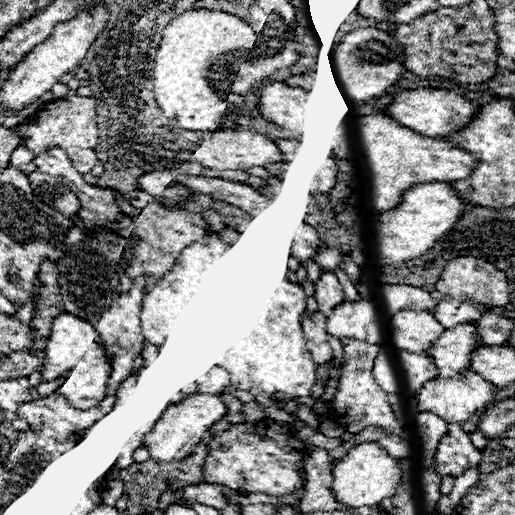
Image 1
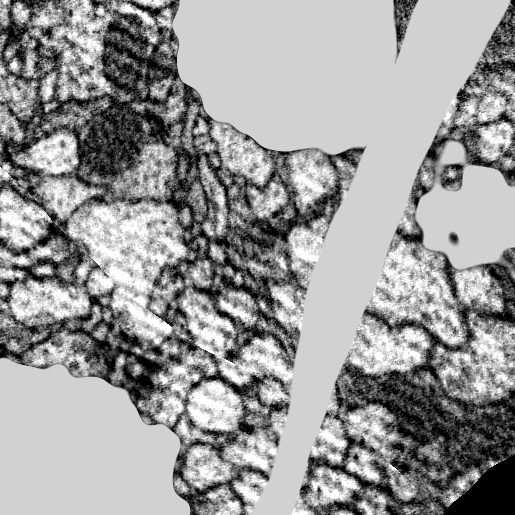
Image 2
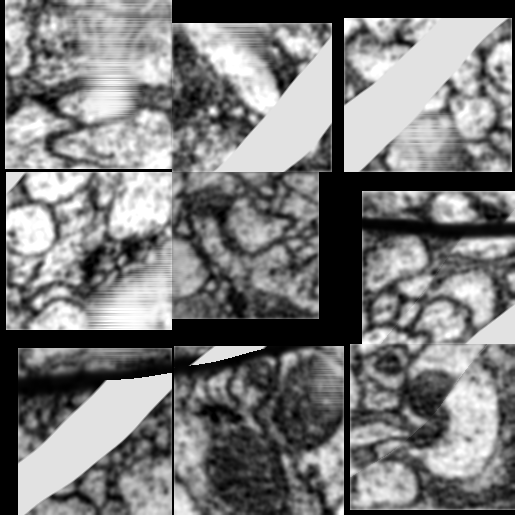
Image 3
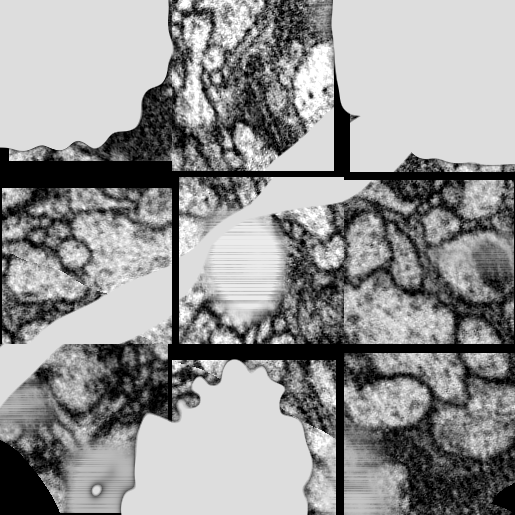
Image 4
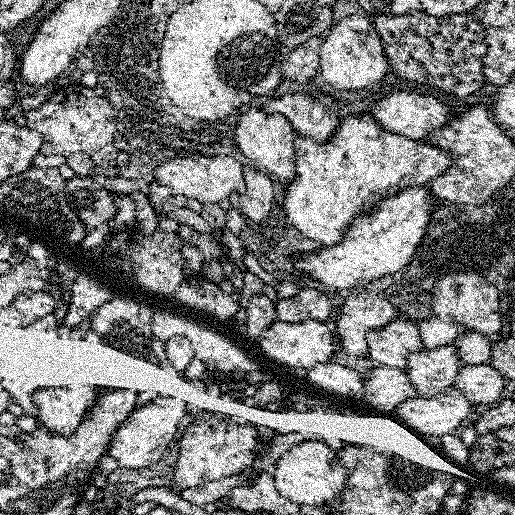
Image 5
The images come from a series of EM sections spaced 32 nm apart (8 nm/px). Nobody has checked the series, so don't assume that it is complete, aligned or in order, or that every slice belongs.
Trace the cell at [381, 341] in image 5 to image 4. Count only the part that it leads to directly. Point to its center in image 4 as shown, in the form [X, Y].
[312, 491]

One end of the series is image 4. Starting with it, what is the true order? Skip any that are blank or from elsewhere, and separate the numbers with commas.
4, 1, 2, 3, 5

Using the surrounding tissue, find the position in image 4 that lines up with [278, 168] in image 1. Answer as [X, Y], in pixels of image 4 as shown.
[311, 241]

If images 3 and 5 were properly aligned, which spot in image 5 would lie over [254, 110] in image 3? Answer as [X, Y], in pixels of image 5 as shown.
[47, 80]

